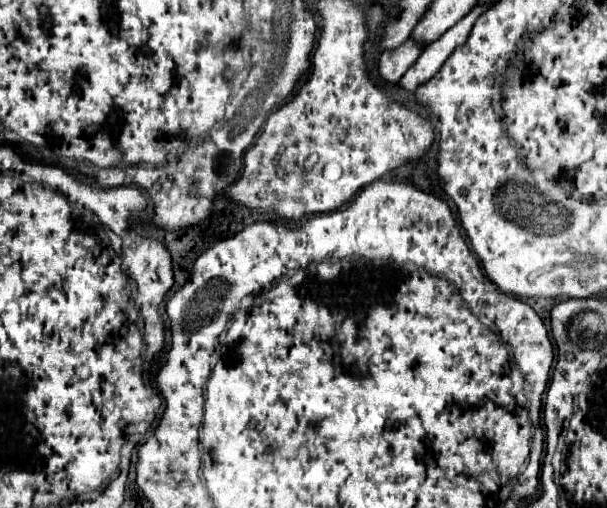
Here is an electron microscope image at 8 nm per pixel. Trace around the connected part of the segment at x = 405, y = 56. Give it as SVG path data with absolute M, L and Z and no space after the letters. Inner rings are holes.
M407 38L401 46L393 50L385 50L379 58L379 74L387 82L399 82L405 70L415 64L423 48L425 48L423 42L415 42L415 38Z

